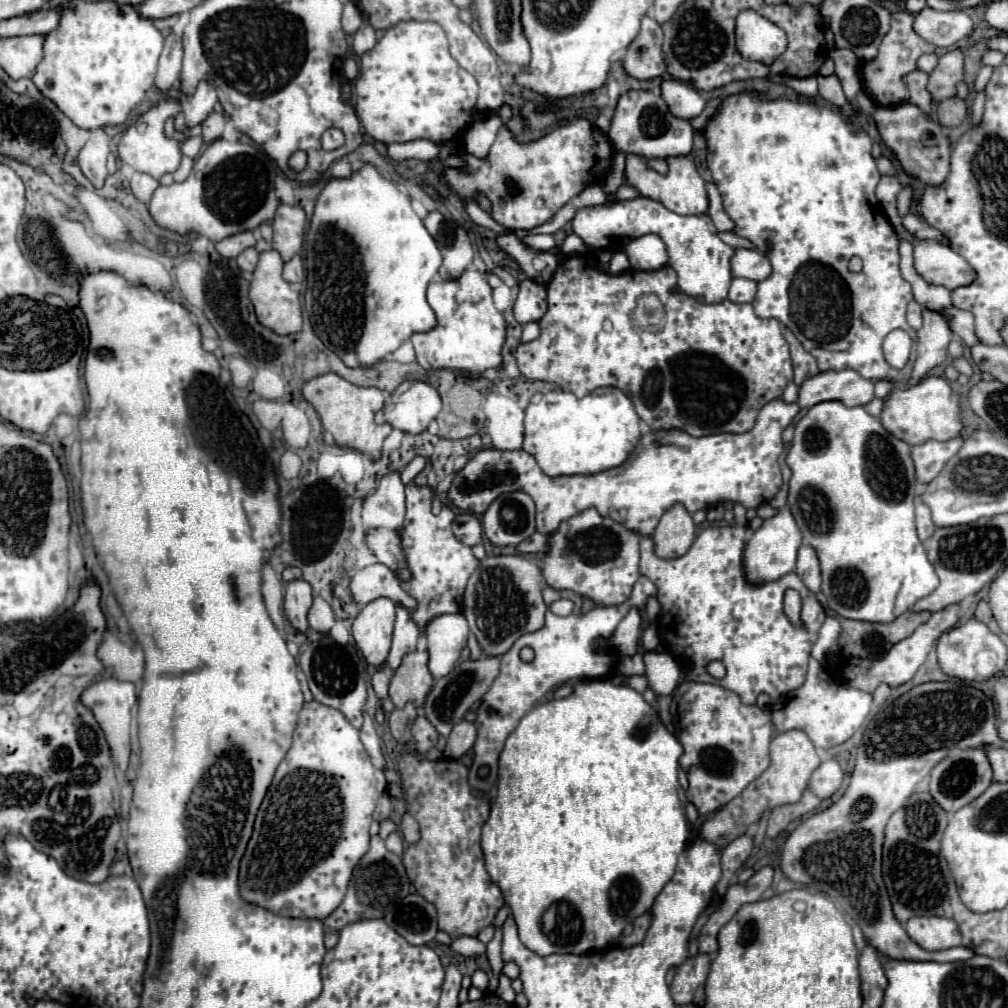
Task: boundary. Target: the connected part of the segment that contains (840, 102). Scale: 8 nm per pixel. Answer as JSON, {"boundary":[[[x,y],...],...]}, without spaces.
{"boundary":[[[816,75],[816,77],[818,77],[818,93],[820,93],[826,101],[838,105],[846,117],[852,115],[852,105],[846,101],[838,77],[836,77],[836,75],[826,75],[826,77],[824,77],[824,75]]]}

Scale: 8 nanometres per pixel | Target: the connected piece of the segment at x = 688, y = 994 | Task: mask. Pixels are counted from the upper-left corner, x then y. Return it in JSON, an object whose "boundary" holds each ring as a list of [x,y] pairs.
{"boundary":[[[698,953],[696,957],[688,957],[674,975],[674,981],[670,985],[672,997],[678,1005],[692,1003],[694,991],[706,981],[710,969],[710,955]]]}

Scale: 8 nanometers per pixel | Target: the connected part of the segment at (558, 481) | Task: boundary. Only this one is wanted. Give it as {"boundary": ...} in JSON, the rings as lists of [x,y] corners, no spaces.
{"boundary":[[[774,399],[760,409],[756,425],[750,431],[740,433],[740,435],[716,433],[716,435],[692,437],[682,429],[650,431],[640,437],[638,445],[634,447],[634,451],[628,455],[628,459],[622,465],[602,471],[602,473],[594,473],[594,475],[548,477],[540,471],[534,457],[528,455],[526,451],[506,453],[506,451],[496,451],[496,449],[482,449],[464,465],[464,469],[460,469],[454,475],[448,497],[456,507],[480,515],[488,509],[490,501],[494,501],[494,497],[498,493],[522,489],[536,503],[536,531],[540,531],[540,533],[546,531],[546,535],[548,535],[554,529],[558,529],[560,521],[566,521],[566,519],[574,517],[576,513],[582,513],[588,507],[596,507],[598,513],[602,513],[602,517],[612,517],[626,529],[636,531],[640,535],[652,535],[662,513],[674,503],[682,503],[690,513],[694,513],[698,509],[710,509],[710,507],[718,505],[720,501],[740,503],[746,509],[750,509],[750,507],[756,509],[756,507],[768,503],[782,487],[782,473],[780,473],[780,465],[778,465],[778,455],[784,451],[782,433],[794,421],[794,417],[798,413],[800,413],[800,407],[796,403],[786,403],[782,399]]]}

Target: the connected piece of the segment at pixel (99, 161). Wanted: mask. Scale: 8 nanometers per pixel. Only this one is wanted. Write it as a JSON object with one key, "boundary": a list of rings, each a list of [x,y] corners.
{"boundary":[[[96,129],[96,133],[92,133],[90,141],[78,155],[78,163],[84,175],[94,183],[94,187],[102,187],[104,179],[108,177],[106,169],[108,153],[110,153],[110,137],[104,129]]]}

